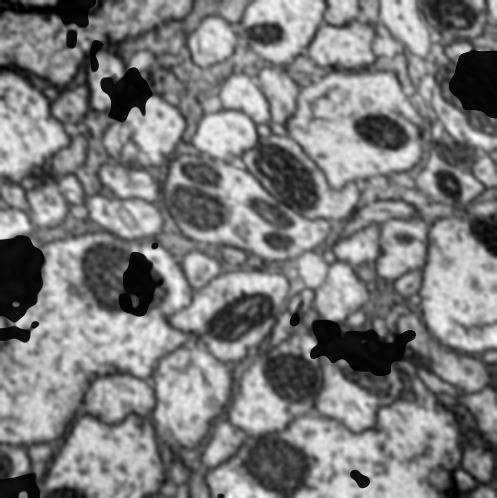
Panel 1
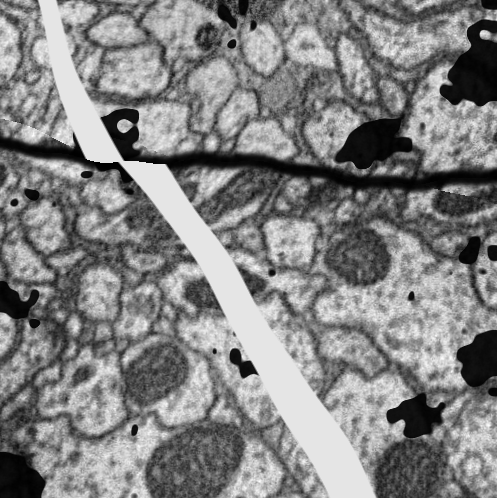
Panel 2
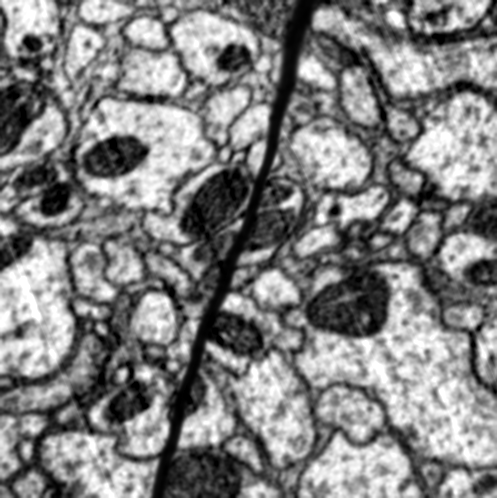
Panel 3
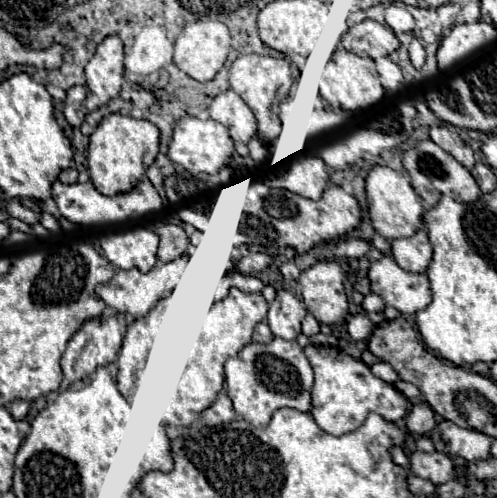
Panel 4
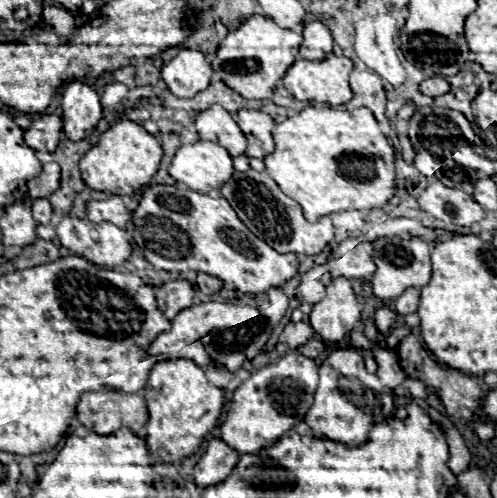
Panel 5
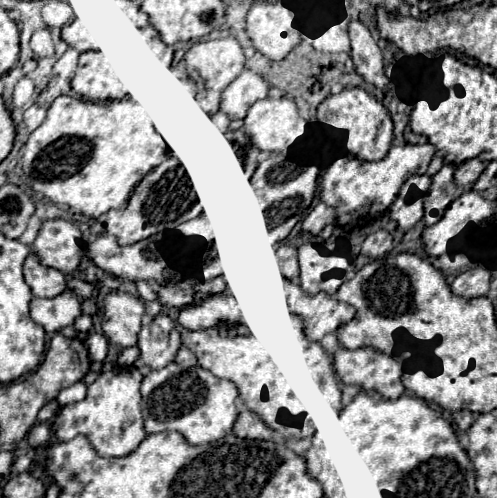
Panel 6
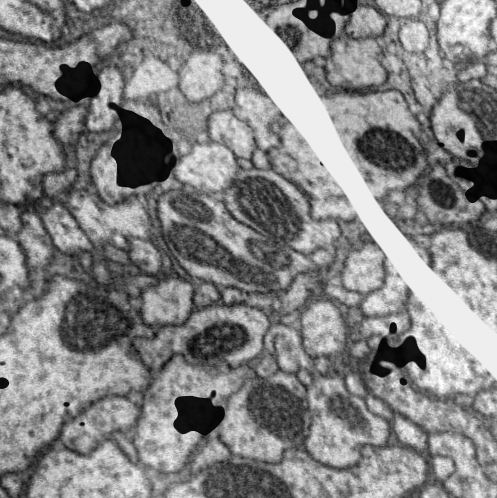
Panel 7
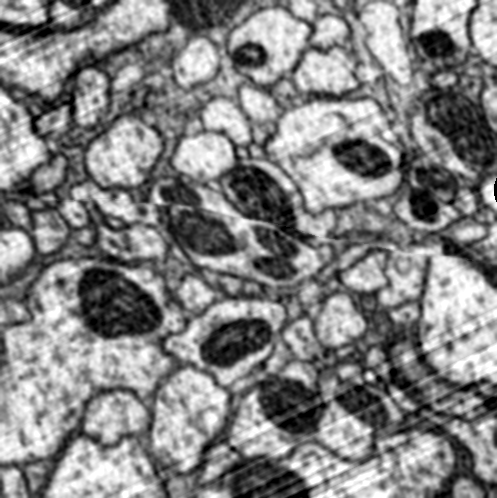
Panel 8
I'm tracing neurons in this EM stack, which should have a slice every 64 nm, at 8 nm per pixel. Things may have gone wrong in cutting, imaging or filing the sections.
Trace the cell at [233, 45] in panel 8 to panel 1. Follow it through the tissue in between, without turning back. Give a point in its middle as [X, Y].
[280, 26]

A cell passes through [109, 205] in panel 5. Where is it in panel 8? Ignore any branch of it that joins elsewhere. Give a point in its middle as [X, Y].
[132, 209]

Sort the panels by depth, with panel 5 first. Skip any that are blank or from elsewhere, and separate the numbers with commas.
5, 1, 8, 3, 7, 2, 6, 4

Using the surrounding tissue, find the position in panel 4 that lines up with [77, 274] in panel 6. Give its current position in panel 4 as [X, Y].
[368, 242]

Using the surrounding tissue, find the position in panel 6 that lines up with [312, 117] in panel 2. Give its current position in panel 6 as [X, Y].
[327, 100]

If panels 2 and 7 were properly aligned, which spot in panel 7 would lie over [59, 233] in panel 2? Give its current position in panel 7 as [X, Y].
[360, 269]

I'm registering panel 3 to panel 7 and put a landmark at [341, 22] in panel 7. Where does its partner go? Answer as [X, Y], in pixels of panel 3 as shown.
[170, 37]

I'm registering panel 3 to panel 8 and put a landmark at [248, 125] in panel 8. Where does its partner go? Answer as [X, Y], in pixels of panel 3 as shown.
[235, 130]

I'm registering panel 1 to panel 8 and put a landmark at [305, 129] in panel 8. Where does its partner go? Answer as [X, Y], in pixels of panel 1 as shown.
[325, 105]

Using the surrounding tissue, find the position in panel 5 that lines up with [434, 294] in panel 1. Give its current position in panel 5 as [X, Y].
[434, 315]

